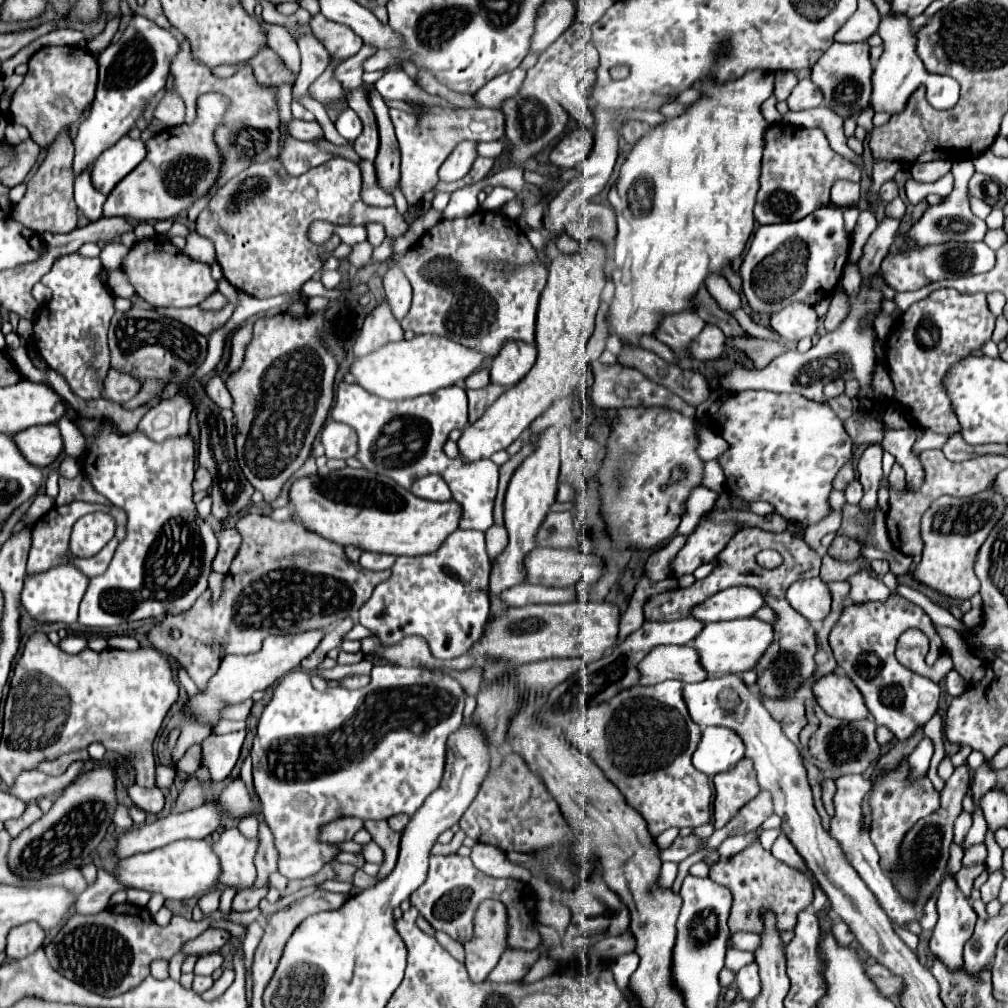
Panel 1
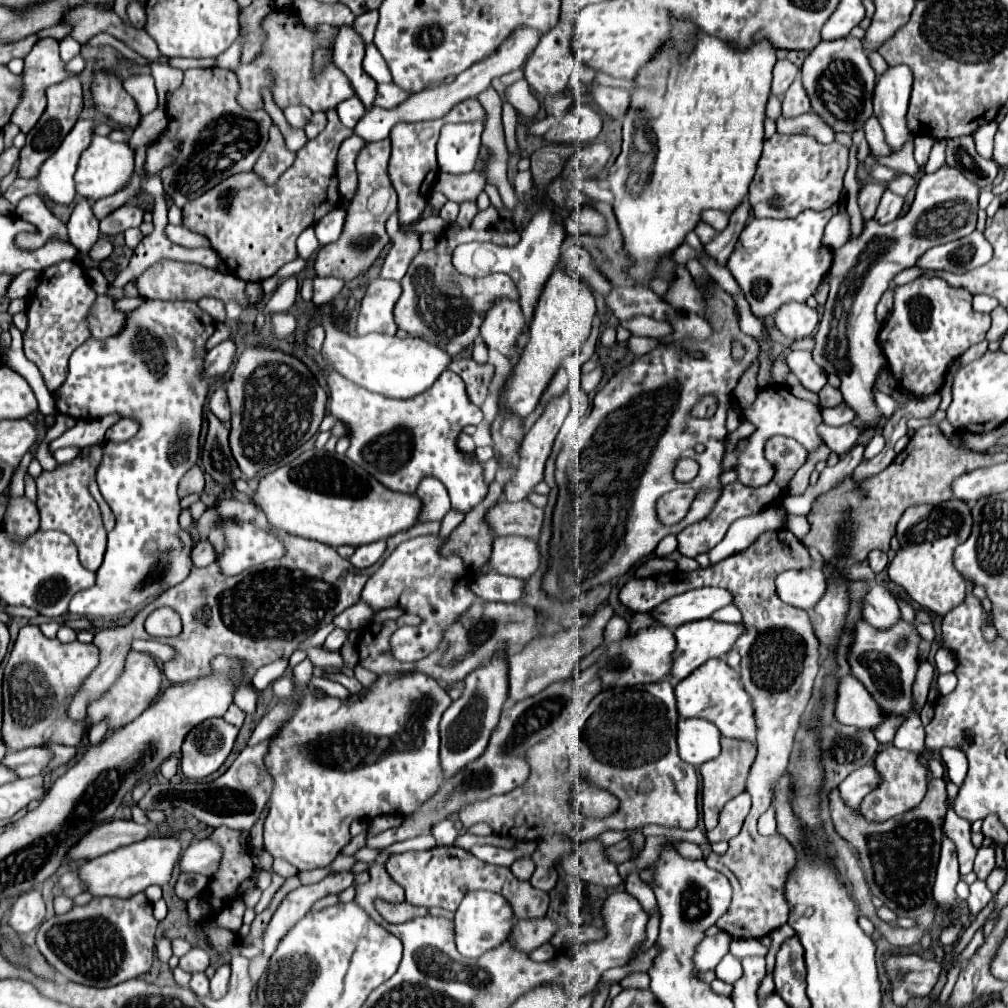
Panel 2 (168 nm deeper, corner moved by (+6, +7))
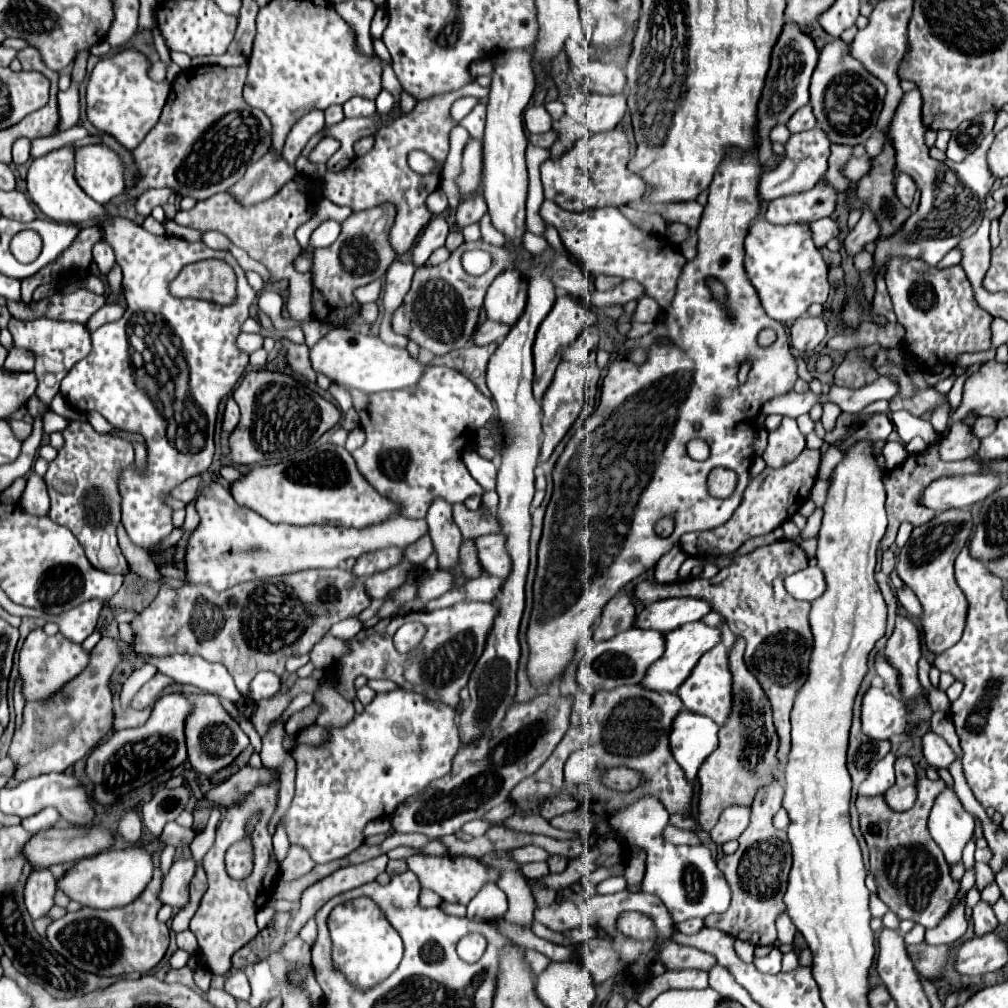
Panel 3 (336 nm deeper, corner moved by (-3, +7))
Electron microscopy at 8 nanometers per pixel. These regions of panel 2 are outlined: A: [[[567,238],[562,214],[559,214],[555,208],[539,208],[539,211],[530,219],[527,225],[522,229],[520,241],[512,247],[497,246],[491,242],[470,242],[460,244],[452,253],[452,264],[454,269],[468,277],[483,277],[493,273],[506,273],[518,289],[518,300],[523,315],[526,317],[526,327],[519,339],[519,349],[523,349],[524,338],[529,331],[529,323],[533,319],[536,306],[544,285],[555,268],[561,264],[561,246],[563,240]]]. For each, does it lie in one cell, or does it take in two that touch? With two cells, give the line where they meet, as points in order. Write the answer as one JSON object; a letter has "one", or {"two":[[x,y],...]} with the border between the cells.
{"A":"one"}

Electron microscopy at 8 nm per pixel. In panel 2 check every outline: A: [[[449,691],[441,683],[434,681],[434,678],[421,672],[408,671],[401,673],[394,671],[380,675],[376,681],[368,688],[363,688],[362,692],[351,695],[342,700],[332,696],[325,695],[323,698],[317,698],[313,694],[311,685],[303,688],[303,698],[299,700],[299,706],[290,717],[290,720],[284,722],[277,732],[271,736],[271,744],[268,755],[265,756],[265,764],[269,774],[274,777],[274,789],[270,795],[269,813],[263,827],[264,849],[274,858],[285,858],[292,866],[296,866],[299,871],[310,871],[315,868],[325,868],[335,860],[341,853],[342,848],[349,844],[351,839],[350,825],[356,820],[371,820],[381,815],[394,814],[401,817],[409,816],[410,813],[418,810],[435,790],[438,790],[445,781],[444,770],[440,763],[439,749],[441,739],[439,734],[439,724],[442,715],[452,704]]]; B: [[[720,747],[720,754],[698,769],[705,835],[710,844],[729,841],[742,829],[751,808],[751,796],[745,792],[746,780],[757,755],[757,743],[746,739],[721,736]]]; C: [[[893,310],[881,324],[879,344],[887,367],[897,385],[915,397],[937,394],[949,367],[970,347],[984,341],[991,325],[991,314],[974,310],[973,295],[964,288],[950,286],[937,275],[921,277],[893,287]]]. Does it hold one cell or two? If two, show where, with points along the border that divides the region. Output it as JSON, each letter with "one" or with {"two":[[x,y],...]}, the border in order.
{"A":"one","B":{"two":[[744,791],[732,797],[721,808],[717,823],[707,831]]},"C":"one"}

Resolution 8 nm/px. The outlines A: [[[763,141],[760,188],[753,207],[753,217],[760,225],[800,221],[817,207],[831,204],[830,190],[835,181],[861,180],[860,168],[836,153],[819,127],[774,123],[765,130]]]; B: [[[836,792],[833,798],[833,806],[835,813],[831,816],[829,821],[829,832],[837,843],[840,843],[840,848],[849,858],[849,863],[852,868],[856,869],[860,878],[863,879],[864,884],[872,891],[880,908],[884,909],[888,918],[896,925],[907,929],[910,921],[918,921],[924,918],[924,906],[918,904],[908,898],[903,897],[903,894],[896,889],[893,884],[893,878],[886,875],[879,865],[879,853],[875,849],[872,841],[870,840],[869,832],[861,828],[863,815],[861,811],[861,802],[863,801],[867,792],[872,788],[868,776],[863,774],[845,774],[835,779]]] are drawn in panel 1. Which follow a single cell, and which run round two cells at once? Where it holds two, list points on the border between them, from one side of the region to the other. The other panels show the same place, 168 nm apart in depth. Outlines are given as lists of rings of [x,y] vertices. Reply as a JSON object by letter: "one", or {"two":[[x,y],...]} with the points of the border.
{"A":"one","B":"one"}

